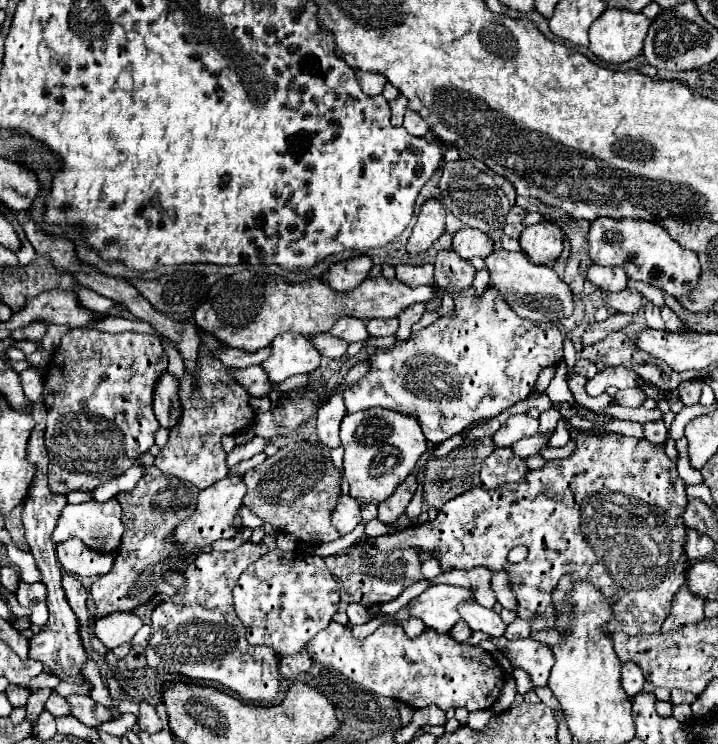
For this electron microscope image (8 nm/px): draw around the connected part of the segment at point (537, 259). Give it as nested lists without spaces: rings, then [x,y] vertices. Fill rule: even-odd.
[[[542,220],[522,230],[520,246],[534,264],[552,264],[564,248],[564,230],[556,222]]]

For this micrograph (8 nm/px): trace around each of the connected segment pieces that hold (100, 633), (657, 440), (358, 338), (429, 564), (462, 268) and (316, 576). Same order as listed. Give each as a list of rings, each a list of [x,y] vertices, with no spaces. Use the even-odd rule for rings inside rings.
[[[112,612],[112,616],[104,616],[104,620],[94,620],[94,634],[108,650],[130,642],[140,628],[142,620],[134,612]]]
[[[648,422],[644,424],[644,436],[650,444],[662,444],[666,440],[666,432],[664,432],[664,422]]]
[[[344,316],[340,318],[332,330],[330,330],[332,336],[338,336],[342,340],[346,340],[348,344],[352,342],[366,342],[368,340],[368,330],[366,330],[366,324],[360,320],[360,318],[352,318],[352,316]]]
[[[431,559],[422,564],[422,574],[426,579],[432,579],[442,573],[440,563]]]
[[[440,250],[436,254],[434,280],[442,292],[448,292],[450,296],[454,296],[456,292],[472,284],[474,274],[476,274],[476,268],[470,262],[462,260],[452,250]]]
[[[280,548],[268,550],[260,560],[252,562],[238,578],[234,586],[234,608],[238,618],[246,628],[246,640],[252,646],[268,646],[280,656],[280,674],[284,678],[294,678],[306,672],[312,666],[312,658],[304,652],[304,644],[312,640],[320,630],[324,630],[332,616],[340,608],[340,588],[334,576],[328,572],[328,566],[320,556],[304,556],[298,552],[282,552]]]

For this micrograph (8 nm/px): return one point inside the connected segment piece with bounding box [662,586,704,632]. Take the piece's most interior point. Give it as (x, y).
(686, 608)

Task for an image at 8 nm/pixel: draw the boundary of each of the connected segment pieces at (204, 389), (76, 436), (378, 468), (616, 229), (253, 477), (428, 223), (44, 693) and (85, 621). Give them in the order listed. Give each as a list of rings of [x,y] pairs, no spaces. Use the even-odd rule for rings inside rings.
[[[200,332],[200,338],[202,342],[196,358],[196,376],[186,372],[180,380],[180,424],[172,428],[166,446],[154,460],[154,466],[158,466],[166,474],[188,480],[200,490],[204,490],[228,474],[226,452],[220,444],[222,436],[232,436],[244,428],[250,428],[256,414],[250,406],[250,392],[242,384],[236,384],[236,380],[232,380],[232,368],[224,366],[214,354],[226,346],[220,344],[216,336],[208,336],[208,332]]]
[[[72,328],[62,336],[52,362],[46,368],[44,380],[44,404],[48,408],[46,450],[50,458],[48,488],[52,494],[94,490],[124,474],[140,454],[154,446],[154,434],[160,424],[156,424],[152,412],[152,390],[166,366],[168,358],[158,336],[138,332],[108,334],[96,328]]]
[[[368,408],[346,414],[340,424],[340,440],[346,450],[344,478],[350,484],[350,496],[372,504],[384,502],[426,452],[420,422],[386,408]]]
[[[596,218],[590,224],[588,244],[594,264],[622,266],[628,278],[652,284],[674,298],[692,294],[700,280],[698,256],[692,250],[680,248],[680,244],[676,244],[676,240],[672,240],[668,232],[664,232],[664,228],[656,222]]]
[[[300,440],[300,442],[294,442],[294,444],[280,448],[274,456],[266,458],[264,464],[250,470],[250,484],[248,484],[248,492],[244,496],[242,506],[250,508],[258,518],[272,524],[276,530],[282,530],[286,534],[294,534],[296,540],[300,540],[300,542],[314,542],[314,544],[330,542],[340,536],[330,522],[330,512],[334,510],[334,506],[342,494],[340,486],[342,486],[342,474],[332,464],[330,448],[320,442]]]
[[[428,198],[422,204],[406,246],[410,254],[420,254],[438,240],[438,236],[444,232],[444,216],[444,208],[436,198]]]
[[[38,690],[38,692],[32,692],[30,698],[28,698],[28,704],[26,704],[26,718],[30,722],[36,722],[36,718],[40,716],[42,708],[44,708],[44,700],[48,698],[48,690]]]
[[[64,574],[62,586],[64,586],[64,590],[66,590],[66,598],[68,598],[70,606],[74,608],[74,614],[78,616],[78,622],[80,622],[82,626],[91,626],[93,621],[88,613],[88,604],[86,604],[86,600],[88,600],[88,590],[84,588],[84,584],[82,584],[76,576]]]

